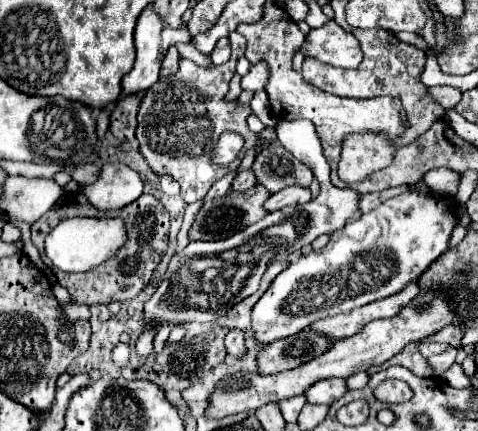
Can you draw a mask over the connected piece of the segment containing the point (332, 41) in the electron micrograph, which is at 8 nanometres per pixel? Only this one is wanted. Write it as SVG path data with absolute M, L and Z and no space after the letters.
M330 21L324 27L310 29L300 53L310 59L318 59L326 65L352 69L362 63L362 49L352 33L346 33L338 23Z

